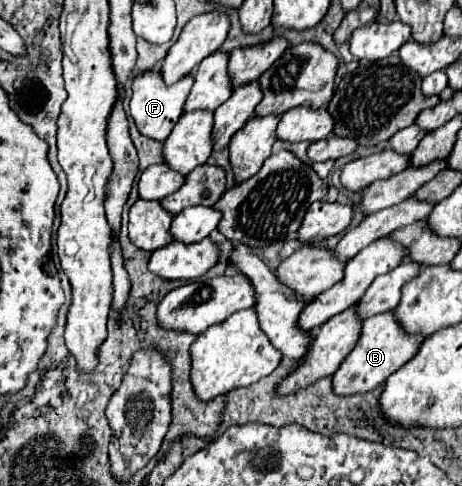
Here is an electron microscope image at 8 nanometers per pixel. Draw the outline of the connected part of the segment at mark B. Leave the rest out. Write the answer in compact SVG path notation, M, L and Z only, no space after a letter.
M391 311L363 321L359 341L355 343L353 351L345 357L339 371L335 371L335 375L331 379L333 381L333 393L337 393L337 395L357 395L357 393L373 391L373 389L381 387L391 373L395 373L405 361L409 361L415 355L423 337L419 337L419 335L409 337L395 323L397 321L393 319Z

